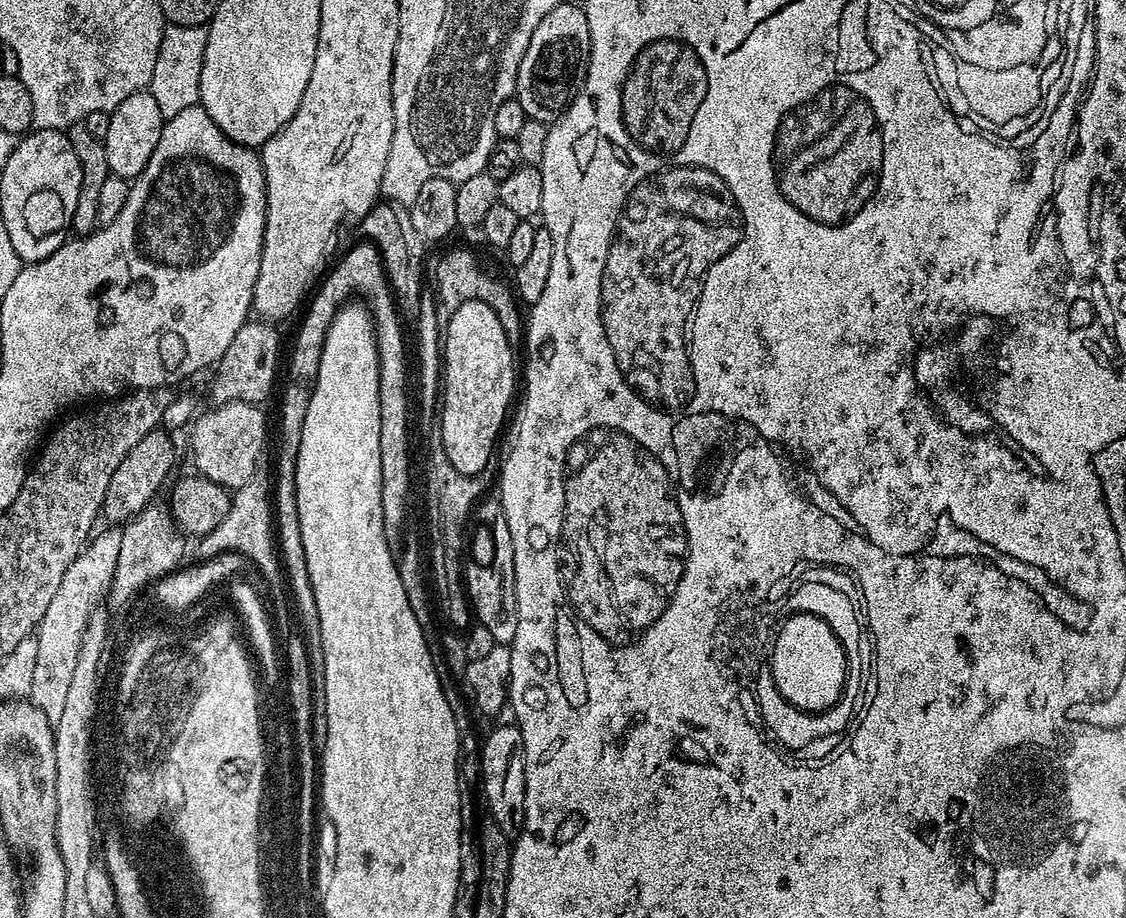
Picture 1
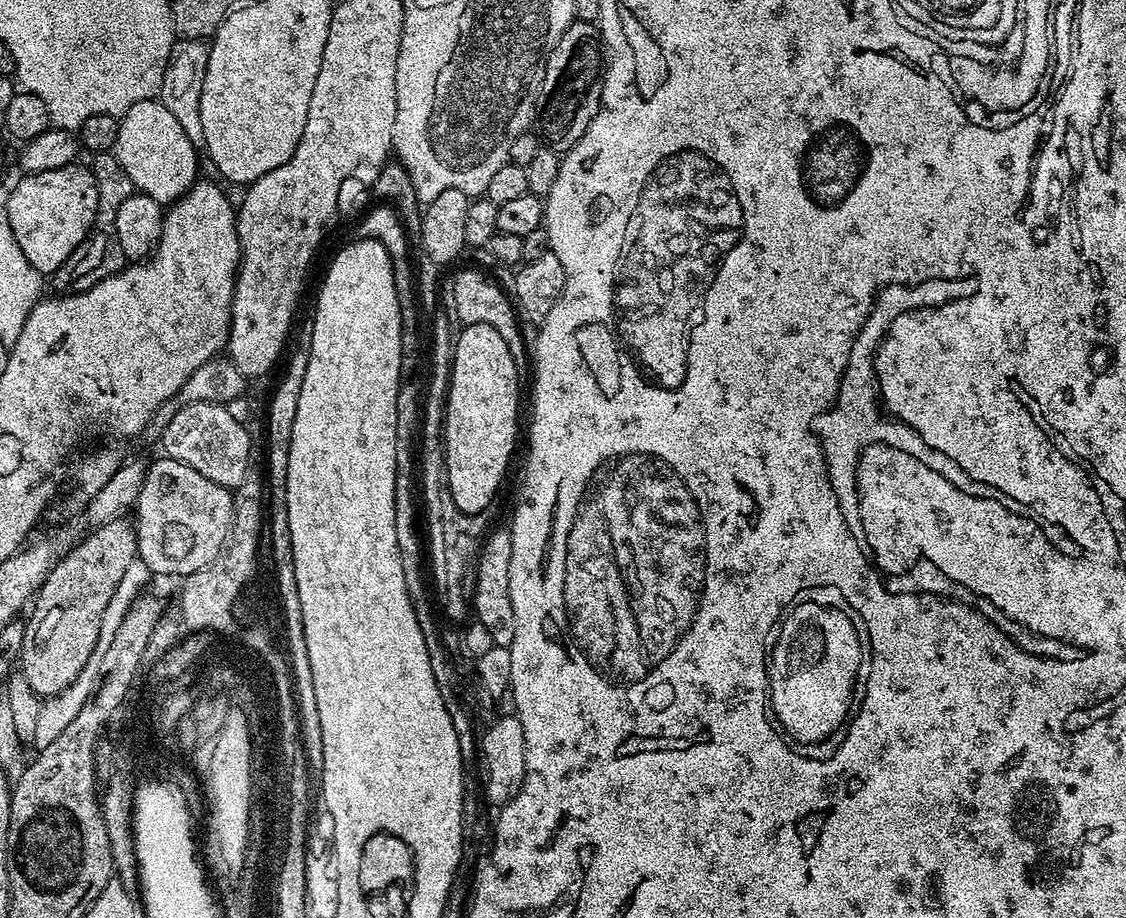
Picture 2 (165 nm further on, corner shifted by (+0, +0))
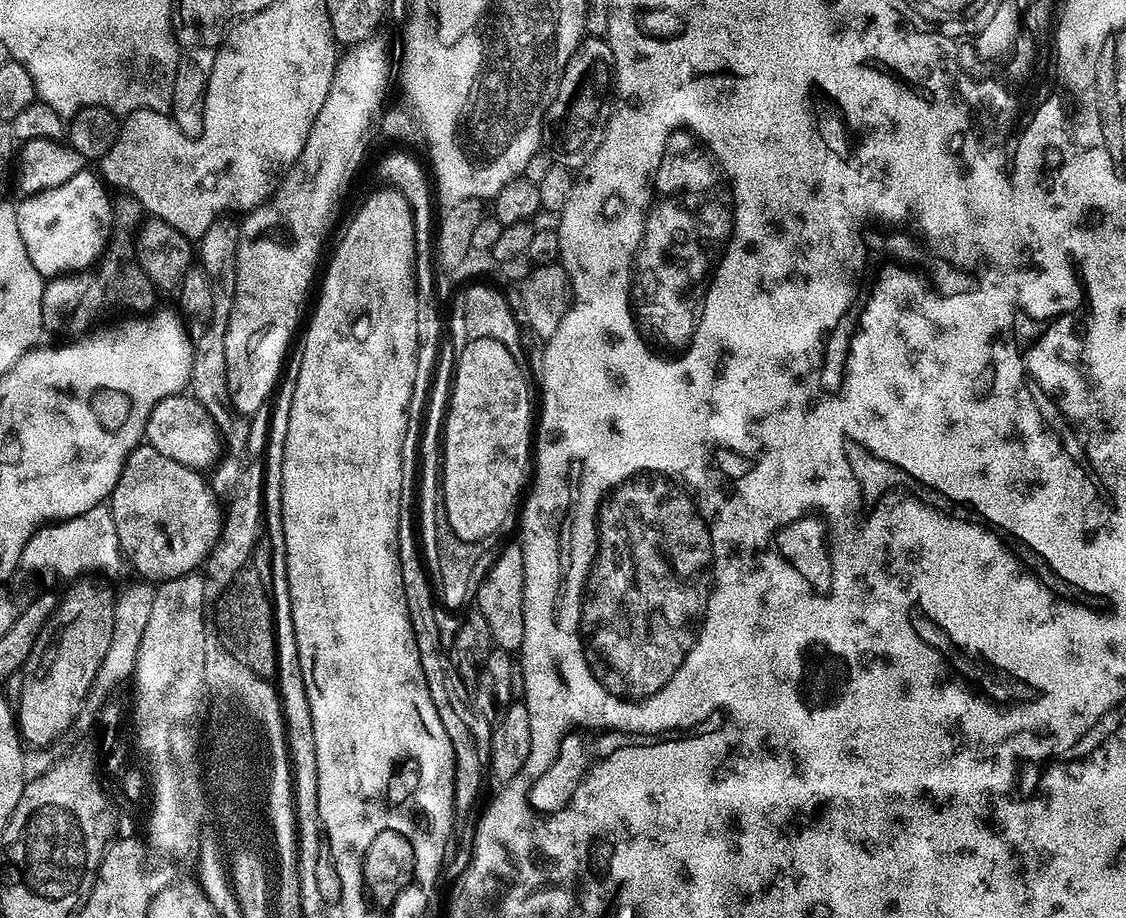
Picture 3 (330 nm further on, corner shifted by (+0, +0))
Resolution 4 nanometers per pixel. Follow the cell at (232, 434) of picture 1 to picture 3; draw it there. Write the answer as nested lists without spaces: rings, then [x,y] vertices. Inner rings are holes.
[[[188,394],[162,398],[162,402],[154,406],[147,421],[146,443],[158,450],[158,454],[166,454],[166,458],[174,458],[174,462],[182,462],[182,466],[190,466],[197,470],[212,467],[215,469],[221,459],[221,431],[203,406]]]

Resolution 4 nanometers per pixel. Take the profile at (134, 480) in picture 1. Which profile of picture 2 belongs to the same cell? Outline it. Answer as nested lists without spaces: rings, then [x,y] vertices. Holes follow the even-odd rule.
[[[126,519],[111,520],[89,531],[74,545],[70,554],[52,567],[34,597],[18,653],[18,672],[30,682],[30,690],[41,698],[54,697],[70,686],[80,676],[98,642],[103,610],[126,568],[138,556],[136,525],[131,519]]]

